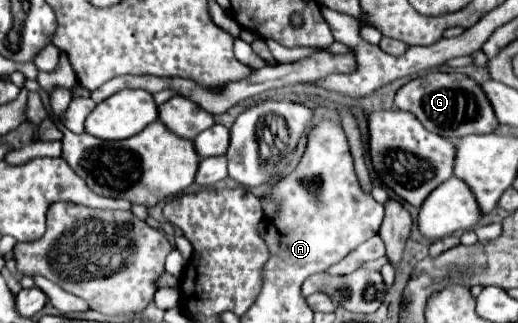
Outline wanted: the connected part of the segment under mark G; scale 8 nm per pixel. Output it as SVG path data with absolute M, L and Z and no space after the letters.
M429 72L421 78L415 78L401 86L395 94L395 106L399 110L407 110L417 116L417 120L429 130L443 138L459 138L467 134L487 134L493 132L497 118L483 96L483 90L477 82L467 78L465 74L447 74L447 72Z

